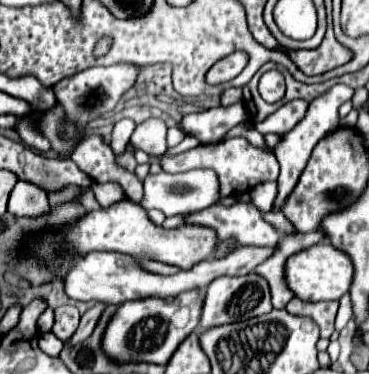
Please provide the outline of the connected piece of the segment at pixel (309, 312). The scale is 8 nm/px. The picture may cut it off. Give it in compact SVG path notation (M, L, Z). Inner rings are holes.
M292 298L286 304L286 310L290 314L300 314L300 316L310 316L316 320L316 324L320 326L322 338L330 338L330 334L334 332L334 318L338 312L338 300L334 302L302 302L298 298Z

